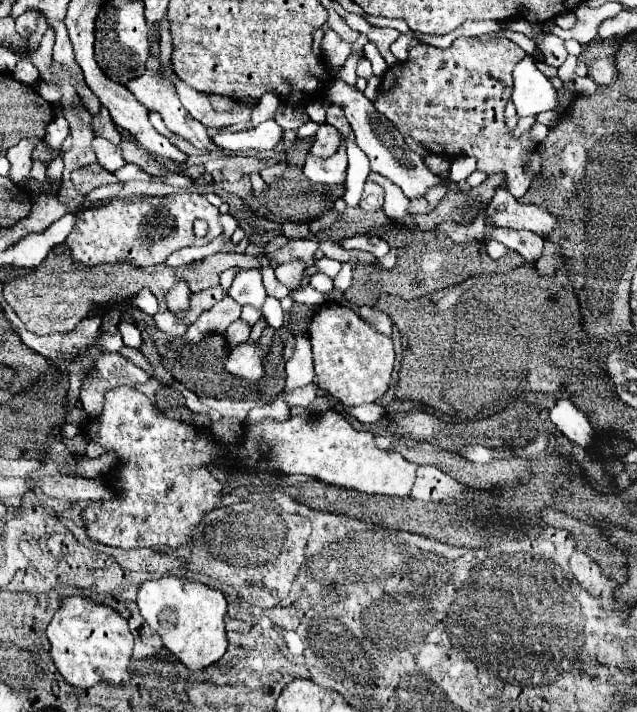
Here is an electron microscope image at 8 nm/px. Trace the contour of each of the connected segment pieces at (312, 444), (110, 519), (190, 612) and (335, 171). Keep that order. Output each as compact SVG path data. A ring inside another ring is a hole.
M333 410L321 416L293 416L285 422L267 420L259 426L253 426L245 440L233 448L233 454L249 468L283 474L307 474L337 488L399 498L409 496L417 470L417 466L401 458L401 454L377 448L373 434L355 430L341 414ZM315 418L319 422L311 426L311 420Z
M119 386L105 396L103 416L85 424L87 436L97 440L103 448L113 450L119 456L119 466L105 474L105 482L115 488L115 500L103 502L101 506L89 506L81 516L87 522L87 534L107 546L117 548L149 548L149 546L183 546L189 544L189 534L201 522L203 514L215 508L221 500L221 484L207 472L207 464L219 456L217 442L205 432L197 432L193 426L163 418L151 400L129 386Z
M161 576L141 584L137 606L145 622L161 636L163 646L189 670L203 670L225 654L227 636L223 618L227 612L227 600L221 590L211 590L201 582L189 582L187 578Z
M341 146L339 152L333 154L331 158L317 158L313 154L307 154L303 166L305 176L321 184L345 184L345 170L347 170L345 146Z

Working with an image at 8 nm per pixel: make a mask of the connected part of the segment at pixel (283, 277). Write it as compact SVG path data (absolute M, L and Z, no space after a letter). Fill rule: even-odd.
M291 260L291 262L285 262L285 264L279 264L275 266L275 276L281 284L285 284L287 288L299 288L301 286L301 280L305 276L305 262L301 260Z

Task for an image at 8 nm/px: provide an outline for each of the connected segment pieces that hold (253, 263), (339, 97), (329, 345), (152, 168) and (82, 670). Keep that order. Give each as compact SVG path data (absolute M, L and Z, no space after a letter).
M215 254L194 267L188 266L188 285L192 292L200 292L217 286L219 274L227 268L243 264L243 268L257 268L259 262L249 254Z
M333 80L333 84L329 86L329 90L325 90L325 98L327 98L331 104L343 106L345 116L347 116L353 132L355 132L355 142L357 142L357 146L359 146L359 148L367 154L367 158L371 160L371 170L377 172L377 174L381 174L381 176L385 176L385 178L389 178L395 186L399 186L399 188L403 190L403 194L405 194L409 200L413 200L413 198L423 198L423 196L425 196L431 188L435 188L435 186L445 186L447 192L461 192L461 186L459 186L459 184L449 182L449 180L441 180L437 174L433 174L433 172L427 168L425 160L407 146L407 142L403 140L401 132L399 132L385 116L375 110L373 102L369 102L363 92L359 92L357 88L349 86L349 84L341 82L341 80Z
M323 304L309 322L309 342L313 348L313 364L319 388L341 400L345 406L361 406L381 398L395 366L395 350L389 336L369 326L365 320L343 304Z
M125 136L125 138L122 137L120 148L123 158L125 158L127 162L137 164L137 166L139 166L139 168L143 168L145 172L149 172L149 174L157 174L157 176L167 174L167 170L165 170L165 168L161 168L161 166L153 160L153 156L149 156L149 152L147 152L147 150L143 150L141 146L137 146L137 144L135 144L135 140L133 140L131 136Z
M67 596L61 608L47 626L47 638L51 642L51 658L59 674L75 688L91 688L99 682L127 686L131 674L131 652L133 634L129 632L127 620L115 610L103 604L95 604L87 598Z

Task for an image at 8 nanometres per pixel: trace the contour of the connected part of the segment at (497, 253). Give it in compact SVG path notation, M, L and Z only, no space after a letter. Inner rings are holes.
M487 240L487 253L491 258L503 258L505 254L509 254L511 250L507 246L503 246L501 242L497 240Z

